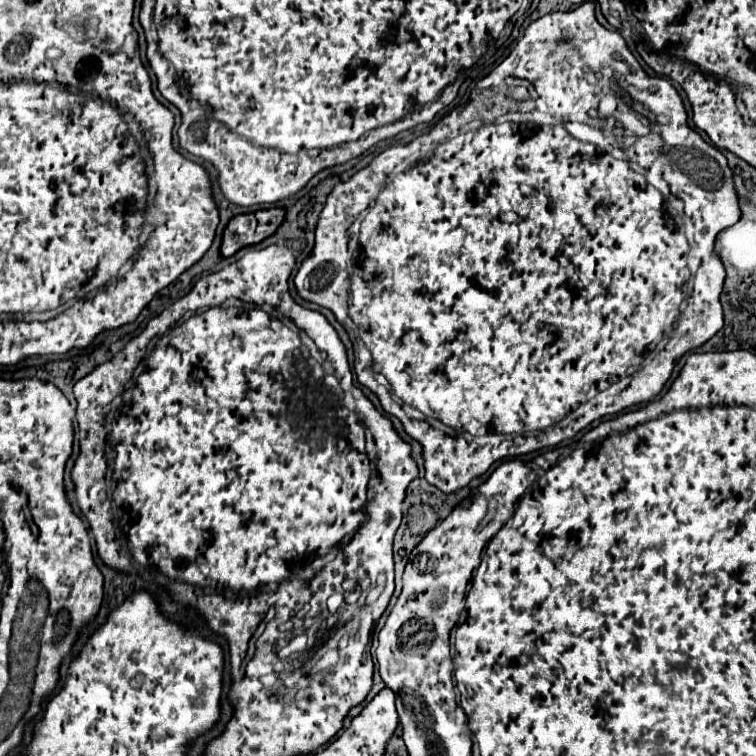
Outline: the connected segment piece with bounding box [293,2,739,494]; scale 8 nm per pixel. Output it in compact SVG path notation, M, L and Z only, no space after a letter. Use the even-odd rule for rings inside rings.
M583 2L583 4L581 4L581 6L579 6L579 8L577 8L577 10L571 10L571 12L554 12L554 13L550 13L550 14L547 14L547 16L541 16L541 18L539 18L539 20L535 20L535 22L531 22L531 24L529 24L529 26L527 26L527 28L526 28L526 30L525 30L525 34L523 34L523 38L521 38L521 40L519 40L519 44L517 44L517 46L515 46L515 48L513 48L513 50L511 50L511 54L509 54L509 56L507 56L507 57L506 57L506 58L505 58L505 59L504 59L504 60L503 60L503 61L502 61L502 62L501 62L501 64L499 64L499 65L498 65L498 66L497 66L497 67L496 67L496 68L494 68L494 69L493 69L493 70L492 70L492 71L491 71L491 72L490 72L490 73L489 73L489 74L488 74L488 75L487 75L487 76L485 76L485 77L484 77L484 78L482 78L482 79L481 79L481 80L480 80L480 81L479 81L479 82L478 82L478 83L477 83L477 84L476 84L476 86L478 86L478 88L477 88L477 91L478 91L478 90L479 90L479 92L480 92L480 91L481 91L481 88L480 88L480 87L481 87L481 86L497 86L497 90L499 90L499 96L503 96L503 98L505 98L505 106L511 106L511 108L509 108L509 110L507 110L507 112L535 112L535 110L537 110L537 112L547 112L547 114L551 114L551 116L553 116L553 118L554 118L554 120L555 120L555 122L556 122L556 123L560 123L560 124L561 124L561 125L563 125L563 126L564 126L564 127L565 127L565 129L566 129L566 130L567 130L567 131L568 131L568 133L569 133L569 134L570 134L570 135L571 135L571 136L572 136L572 137L574 137L574 138L576 138L576 139L578 139L578 140L579 140L579 141L582 141L582 142L590 142L590 143L592 143L592 144L581 144L581 142L577 142L577 140L573 140L573 138L569 138L569 136L567 136L567 132L565 132L565 130L553 130L553 126L545 126L545 124L543 124L543 126L537 126L537 124L531 124L531 122L529 122L529 126L527 126L527 122L521 122L521 124L519 124L519 118L511 118L511 122L503 122L503 124L495 124L495 122L493 122L493 124L483 124L483 126L481 126L481 128L477 128L477 130L469 130L469 132L461 132L461 130L463 130L463 126L465 126L465 124L461 124L461 128L459 128L459 124L457 124L457 128L451 128L451 127L450 127L450 125L449 125L449 120L448 120L448 117L449 117L449 116L450 116L450 115L451 115L451 113L450 113L450 114L447 114L447 115L446 115L446 116L445 116L445 117L444 117L444 118L443 118L443 119L442 119L442 120L440 120L440 121L439 121L439 122L438 122L438 123L437 123L437 124L436 124L436 125L435 125L435 128L433 128L433 130L431 130L431 132L429 132L429 134L425 134L425 136L419 136L419 138L415 138L415 140L413 140L413 142L411 142L411 144L405 144L405 146L403 146L403 144L399 144L399 146L391 146L391 148L387 148L387 150L385 150L385 152L381 152L381 154L379 154L379 156L377 156L377 158L375 158L375 160L373 160L373 162L371 162L371 164L369 164L369 166L367 166L367 168L363 168L363 170L359 170L359 172L357 172L357 174L353 174L353 176L351 176L351 178L349 178L349 180L347 180L347 182L343 182L343 184L337 184L337 186L335 186L335 188L333 188L333 192L331 192L331 194L329 194L329 196L327 196L327 202L325 202L325 208L323 208L323 214L321 214L321 218L319 218L319 224L317 224L317 230L315 230L315 248L313 248L313 252L311 252L311 256L307 256L307 258L305 258L305 260L303 260L303 262L301 262L301 266L299 266L299 270L297 270L297 274L295 274L295 280L293 280L293 282L295 282L295 288L297 288L297 292L299 292L299 296L301 296L301 298L303 298L303 300L309 300L309 302L315 302L315 304L319 304L319 306L323 306L323 308L329 308L329 310L333 310L333 314L335 314L335 316L337 316L337 320L339 320L339 322L341 322L341 324L343 324L343 326L347 326L347 330L349 330L349 332L351 332L351 336L353 336L353 338L355 338L355 340L357 340L357 342L359 342L359 344L361 344L361 350L359 350L359 352L357 352L357 356L355 356L355 374L357 374L357 380L359 380L359 382L361 382L361 384L363 384L363 386L367 386L367 388L369 388L369 390L373 390L373 392L375 392L375 394L377 394L377 396L379 396L379 400L381 400L381 406L383 406L383 410L385 410L385 412L387 412L387 414L393 414L393 416L397 416L397 418L399 418L399 420L401 420L401 422L403 422L403 426L405 426L405 432L407 432L407 434L409 434L409 436L411 436L411 438L415 438L415 440L419 440L419 442L421 442L421 444L423 444L423 458L425 458L425 478L427 478L427 482L429 482L429 484L433 484L433 486L437 486L437 488L439 488L439 490L441 490L441 492L445 492L445 494L449 494L449 492L455 492L455 490L459 490L459 488L465 488L465 486L467 486L467 484L469 484L469 482L471 482L471 480L473 480L473 478L477 478L477 476L481 476L481 474L485 474L485 472L487 472L487 470L489 470L489 466L491 466L491 464L493 464L493 462L497 462L497 460L501 460L501 458L505 458L505 456L491 456L491 454L493 454L493 450L491 450L491 452L489 452L489 448L483 448L483 446L479 446L479 444L475 444L475 442L467 442L467 440L465 440L465 438L463 438L463 436L449 436L449 434L445 434L445 432L443 432L443 430L437 430L437 428L433 428L433 426L431 426L431 424L429 424L429 422L427 422L427 420L413 420L413 418L409 418L409 416L407 416L407 414L405 414L405 410L403 410L403 406L401 406L401 400L403 400L403 402L407 402L407 404L413 404L413 406L417 406L417 408L419 408L419 410L421 410L421 412L423 412L423 414L425 414L425 416L429 416L429 418L437 418L437 420L441 420L441 422L443 422L443 424L447 424L447 426L451 426L451 428L455 428L455 430L459 430L459 432L469 432L469 434L471 434L471 436L481 436L481 434L489 434L489 432L499 432L499 434L525 434L525 436L513 436L513 438L511 438L511 446L509 446L509 448L511 448L511 456L519 456L519 454L527 454L527 452L535 452L535 450L541 450L541 448L553 448L553 446L557 446L557 444L559 444L559 442L561 442L561 440L567 440L567 438L573 438L573 436L575 436L575 434L577 434L577 432L579 432L579 430L583 430L583 428L585 428L585 426L589 426L589 424L591 424L591 422L593 422L593 421L594 421L594 420L597 420L597 419L600 419L600 418L602 418L602 417L604 417L604 416L607 416L607 415L612 415L612 414L615 414L615 412L619 412L619 410L623 410L623 408L627 408L627 406L633 406L633 404L637 404L637 402L649 402L649 400L653 400L653 398L655 398L655 396L657 396L657 394L659 394L659 392L661 392L661 390L663 390L663 386L665 386L665 382L667 382L667 380L669 380L669 376L671 376L671 372L673 372L673 366L675 366L675 362L677 362L677 360L679 360L679 358L681 358L681 356L683 356L683 354L685 354L685 352L689 352L689 350L691 350L691 348L697 348L697 346L701 346L701 344L703 344L703 342L707 342L707 340L709 340L709 338L711 338L711 336L715 336L715 334L717 334L717 332L719 332L719 330L721 330L721 328L723 328L723 310L721 310L721 302L719 302L719 294L721 294L721 290L723 290L723 278L725 278L725 268L723 268L723 264L721 264L721 260L719 260L719 258L717 258L717 256L715 256L715 254L713 254L713 242L715 242L715 236L717 236L717 234L719 234L719 232L721 232L721 230L723 230L723 228L729 228L729 226L733 226L733 224L735 224L735 222L737 222L737 220L739 220L739 204L737 204L737 198L735 198L735 188L733 188L733 174L731 174L731 170L729 170L729 166L727 166L727 160L725 160L725 156L723 156L723 154L721 154L721 152L719 152L719 150L717 150L717 148L715 148L715 146L711 146L711 144L707 144L707 142L705 142L705 140L703 140L703 138L701 138L701 136L699 136L699 134L697 134L697 132L695 132L695 130L693 130L693 128L689 128L689 126L687 126L687 112L685 112L685 108L683 108L683 102L681 102L681 98L679 98L679 94L677 94L677 90L675 90L675 88L673 88L673 86L671 86L671 84L669 84L669 80L665 80L665 78L661 78L661 76L657 76L657 78L653 78L653 76L647 76L647 72L643 72L643 68L641 68L641 64L639 64L639 62L637 62L637 58L635 58L635 56L633 56L633 54L631 54L631 52L629 52L629 48L627 48L627 44L625 44L625 40L623 40L623 38L621 38L621 34L619 34L619 32L615 32L615 30L607 30L607 28L603 28L603 26L601 26L601 24L599 24L599 22L597 22L597 18L596 18L596 17L595 17L595 7L596 7L596 3L595 3L595 2ZM607 94L619 94L619 96L621 96L621 98L623 98L623 100L625 100L625 102L627 102L627 104L629 104L629 106L631 106L631 108L635 108L635 110L637 110L637 112L641 112L641 114L643 114L643 116L649 116L649 114L653 114L653 116L659 116L659 114L661 114L661 116L667 116L667 122L665 122L665 124L661 124L661 122L657 122L657 126L659 126L659 134L657 134L657 136L651 136L651 134L647 134L647 136L637 136L637 140L635 140L635 144L633 144L633 146L631 146L631 148L629 148L629 150L627 150L627 152L629 152L629 154L631 154L631 158L641 158L641 160L635 160L635 170L637 170L637 168L639 168L639 166L641 166L641 168L647 168L647 170L649 170L649 168L659 168L659 170L661 170L661 174L663 174L663 178L665 178L665 182L667 182L667 184L669 184L669 188L671 188L671 194L673 194L673 196L677 196L677 198L679 198L679 200L683 200L683 204L685 204L685 214L689 214L689 215L687 215L687 218L686 218L686 219L685 219L685 218L684 218L684 232L685 232L685 236L686 236L686 237L687 237L687 239L688 239L688 242L689 242L689 244L690 244L690 247L691 247L691 250L690 250L690 252L689 252L689 244L687 244L687 240L685 240L685 236L683 236L683 222L681 222L681 218L679 218L679 216L675 216L675 218L671 218L671 220L667 220L667 218L665 218L665 212L667 212L667 204L665 204L665 198L661 198L661 196L663 196L663 194L661 194L661 192L659 192L659 190L655 190L655 188L653 188L653 186L649 186L649 184L647 184L647 180L645 180L645 176L643 176L643 174L639 174L639 172L635 172L635 170L631 170L631 168L629 168L629 164L627 164L627 162L623 162L623 160L617 160L617 158L613 158L613 156L611 156L611 154L609 154L609 152L603 152L603 150L599 150L599 148L597 148L597 147L600 147L600 145L603 145L603 143L604 143L604 145L605 145L605 143L606 143L606 142L607 142L607 141L608 141L608 139L609 139L609 138L608 138L608 137L604 137L604 134L603 134L603 129L602 129L602 130L601 130L601 127L599 127L599 126L598 126L598 125L595 125L595 122L594 122L594 121L593 121L593 123L592 123L592 122L591 122L591 116L589 116L589 114L587 114L587 112L589 112L589 110L597 110L597 104L599 104L599 100L601 100L601 98L603 98L603 96L607 96ZM368 208L369 208L369 212L367 212L367 216L365 216L365 220L364 220L364 219L356 219L356 218L357 218L357 217L358 217L358 216L359 216L359 215L361 215L361 214L362 214L362 213L364 213L364 212L365 212L365 211L367 211L367 209L368 209ZM360 226L361 226L361 228L363 228L363 230L361 230L361 248L363 248L363 254L361 254L361 276L359 276L359 280L361 280L361 282L359 282L359 286L357 286L357 284L353 284L353 290L351 290L351 280L349 280L349 278L351 278L351 274L349 274L349 268L351 268L351 264L349 264L349 262L351 262L351 258L352 258L352 257L358 257L358 255L359 255L359 251L360 251L360 250L358 250L358 249L359 249L359 248L360 248L360 243L359 243L359 231L360 231ZM685 296L686 296L686 299L687 299L687 306L685 306L685 310L683 310L683 312L681 312L681 314L679 314L679 304L681 304L681 302L683 302L683 298L685 298ZM665 336L669 336L669 342L667 342L667 346L665 346L665 348L663 348L663 350L659 350L659 352L657 352L657 354L655 354L655 358L653 358L653 360L651 360L651 362L647 362L647 364L643 364L643 366L641 366L641 362L643 362L643 356L645 356L645 352L649 352L649 350L647 350L647 348L649 348L649 346L655 346L655 344L659 344L659 342L661 342L661 340L663 340L663 338L665 338ZM625 376L631 376L631 382L629 382L629 386L627 386L627 388L625 388L625 390L621 390L621 392L617 392L617 390L613 390L613 388L609 388L609 386L611 386L611 384L615 384L615 382L619 382L619 378L625 378ZM603 390L605 390L605 400L601 400L601 402L595 402L595 400L591 400L591 398L597 398L597 396L601 396L601 392L603 392Z

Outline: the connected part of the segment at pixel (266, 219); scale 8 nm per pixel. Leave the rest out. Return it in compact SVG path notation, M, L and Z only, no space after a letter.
M269 208L269 210L259 210L253 214L235 216L223 232L221 256L229 258L239 248L243 248L247 244L257 244L263 238L271 236L279 228L283 218L285 218L283 208Z

